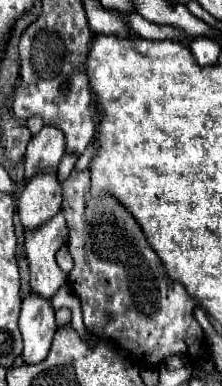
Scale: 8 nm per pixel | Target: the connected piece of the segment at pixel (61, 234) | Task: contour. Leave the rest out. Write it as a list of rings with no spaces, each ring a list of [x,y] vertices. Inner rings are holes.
[[[62,212],[48,220],[34,232],[24,232],[26,256],[30,262],[30,286],[32,292],[44,300],[52,300],[54,294],[66,286],[68,274],[56,264],[56,252],[68,242],[68,226]]]

